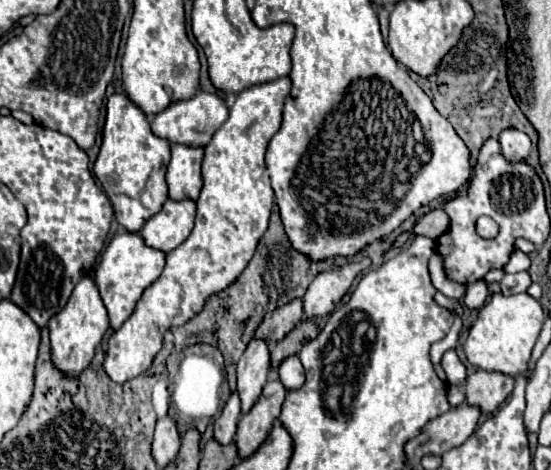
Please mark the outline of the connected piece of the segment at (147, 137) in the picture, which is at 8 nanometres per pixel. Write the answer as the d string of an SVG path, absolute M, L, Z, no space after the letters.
M118 93L112 95L106 103L106 123L102 129L102 147L100 147L98 159L94 161L92 169L114 207L116 221L126 231L138 233L144 227L144 223L150 217L154 217L166 203L166 199L168 199L168 191L166 191L168 161L170 161L170 143L166 143L166 139L158 139L152 135L146 115L126 95L118 95Z

